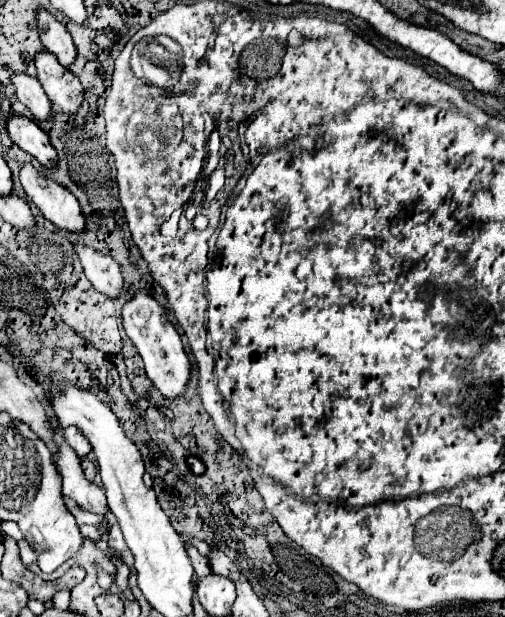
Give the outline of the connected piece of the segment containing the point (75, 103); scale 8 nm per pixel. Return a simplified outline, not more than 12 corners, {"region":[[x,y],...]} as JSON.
{"region":[[50,52],[36,56],[54,110],[76,114],[84,88]]}

